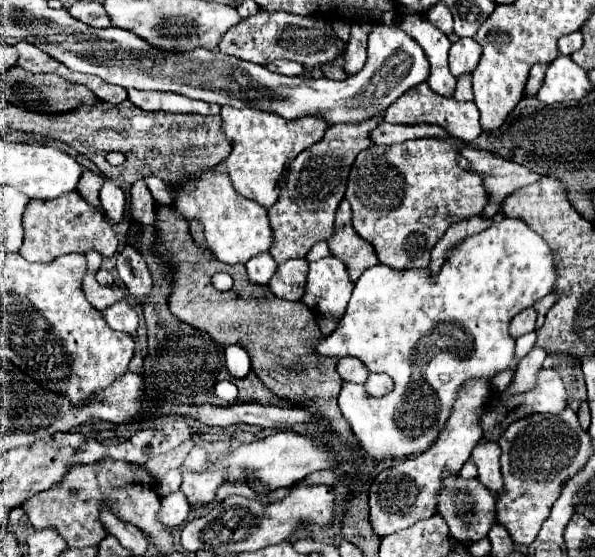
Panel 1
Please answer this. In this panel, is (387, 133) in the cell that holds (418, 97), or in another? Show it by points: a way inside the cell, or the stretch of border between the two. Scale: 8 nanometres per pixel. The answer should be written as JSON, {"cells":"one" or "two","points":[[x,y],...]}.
{"cells":"two","points":[[384,121],[402,125],[434,124],[435,126],[441,126],[441,128],[444,128],[450,135]]}

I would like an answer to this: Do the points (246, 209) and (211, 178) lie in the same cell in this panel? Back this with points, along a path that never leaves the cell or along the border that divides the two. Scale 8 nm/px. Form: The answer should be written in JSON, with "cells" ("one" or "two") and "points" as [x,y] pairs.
{"cells":"one","points":[[222,198]]}

